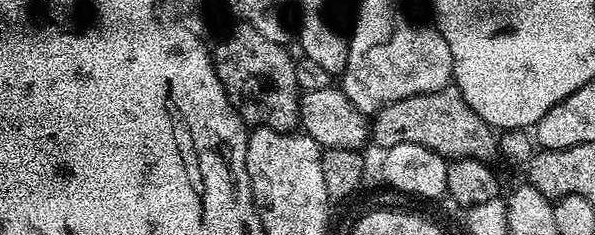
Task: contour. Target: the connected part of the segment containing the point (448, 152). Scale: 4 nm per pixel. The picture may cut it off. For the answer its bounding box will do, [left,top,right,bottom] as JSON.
[371,84,498,160]

